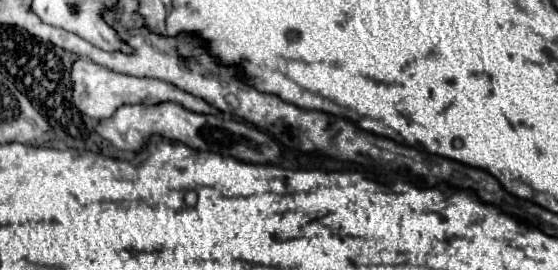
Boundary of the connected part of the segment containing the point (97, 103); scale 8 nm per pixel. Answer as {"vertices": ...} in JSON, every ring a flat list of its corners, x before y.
{"vertices":[[79,58,79,60,73,62,73,66,71,66,71,84,73,84,73,96,71,96,73,104,77,106,77,110,81,110,83,114,87,114,93,120,109,118,109,114,113,114,113,110,117,110,117,106,123,106,125,102,175,100,175,102,181,102,181,106,189,106,189,110,201,110,205,114,217,114,219,112,219,110,213,110,213,106,209,106,205,100,193,98,191,94,185,94,185,92,177,90,175,86,169,86,167,82,119,74,119,72,113,72,113,70,109,70,105,66,95,64,89,58]]}

